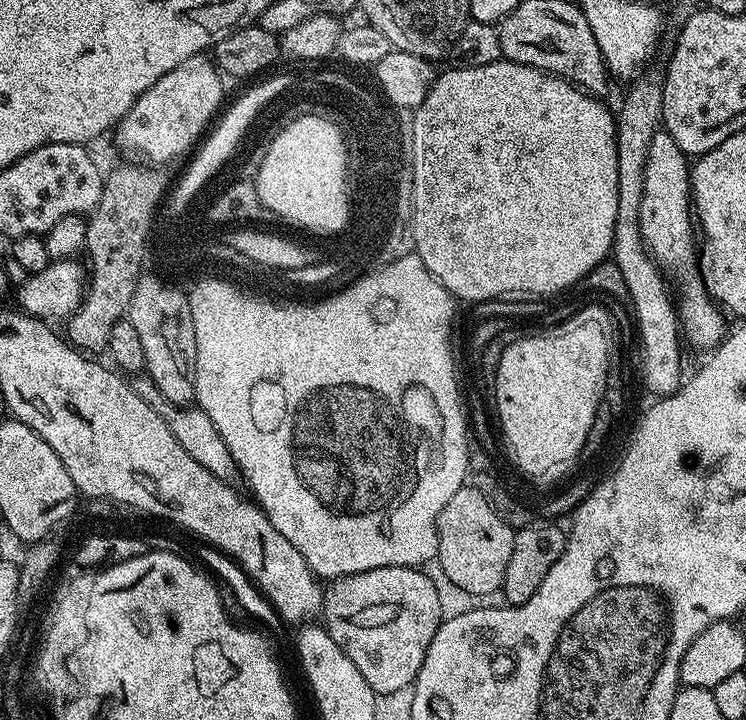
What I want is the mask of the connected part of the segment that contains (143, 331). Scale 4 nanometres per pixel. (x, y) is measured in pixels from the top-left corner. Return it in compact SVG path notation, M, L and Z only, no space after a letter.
M141 275L134 290L132 301L126 313L126 318L138 330L139 341L145 355L144 367L147 379L154 382L154 386L164 396L165 401L172 406L188 406L196 399L196 339L194 338L194 322L192 311L188 305L188 296L180 288L159 280L159 275Z

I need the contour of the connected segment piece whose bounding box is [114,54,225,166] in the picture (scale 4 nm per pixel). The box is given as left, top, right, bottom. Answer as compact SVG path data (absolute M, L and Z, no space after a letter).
M207 55L191 56L186 58L186 62L178 62L170 74L158 78L158 82L154 82L154 86L150 86L138 102L134 102L132 109L116 125L114 135L120 139L128 155L125 157L152 166L164 166L167 160L182 155L196 139L199 141L205 135L206 129L213 123L212 115L217 111L216 116L221 111L223 82L220 69Z

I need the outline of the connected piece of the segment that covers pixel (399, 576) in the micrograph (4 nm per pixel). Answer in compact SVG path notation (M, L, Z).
M382 566L353 576L337 576L329 584L332 585L324 588L323 627L327 629L330 638L346 652L350 661L358 666L359 673L374 692L390 694L415 684L422 658L426 658L426 650L430 650L430 642L434 642L434 634L446 616L435 582L419 567Z

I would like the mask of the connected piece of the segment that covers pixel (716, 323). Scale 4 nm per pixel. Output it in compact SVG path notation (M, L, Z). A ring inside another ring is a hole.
M657 130L650 142L650 154L646 162L646 190L642 194L640 233L643 234L645 245L658 261L659 267L669 273L676 273L676 278L680 282L678 316L687 343L689 340L696 348L711 350L726 335L726 316L720 305L708 295L704 289L704 280L700 277L698 232L694 227L691 190L689 157L684 155L678 142L674 142L674 138L670 138L668 132Z

